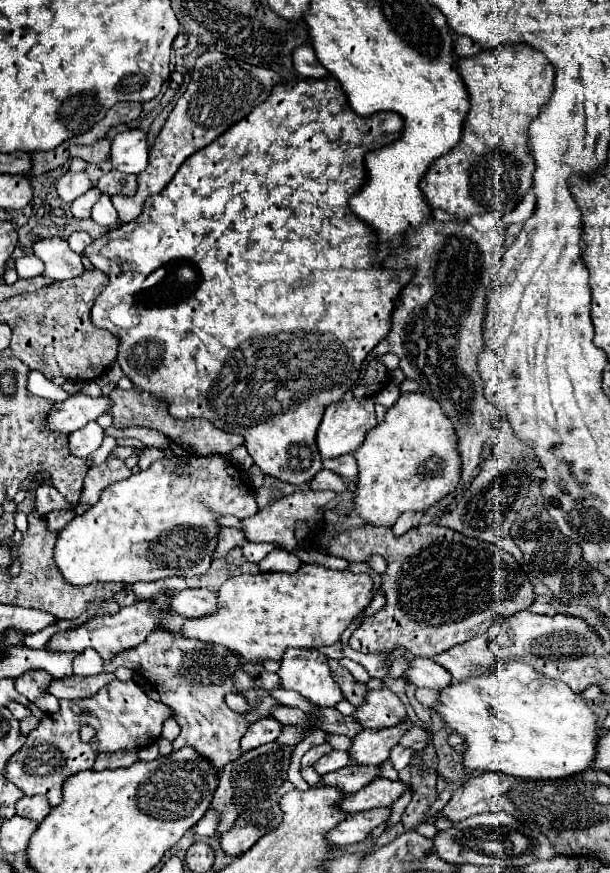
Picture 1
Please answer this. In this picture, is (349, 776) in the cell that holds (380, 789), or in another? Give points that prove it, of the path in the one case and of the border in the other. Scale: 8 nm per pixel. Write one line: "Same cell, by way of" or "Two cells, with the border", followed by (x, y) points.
Two cells, with the border (346, 795), (364, 791), (364, 789), (368, 787), (369, 784), (373, 783), (373, 780), (380, 779), (381, 777)

